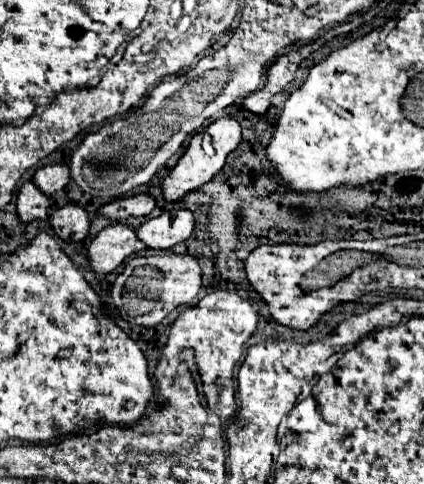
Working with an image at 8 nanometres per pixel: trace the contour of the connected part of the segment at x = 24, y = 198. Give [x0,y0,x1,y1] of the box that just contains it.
[16,180,50,222]

